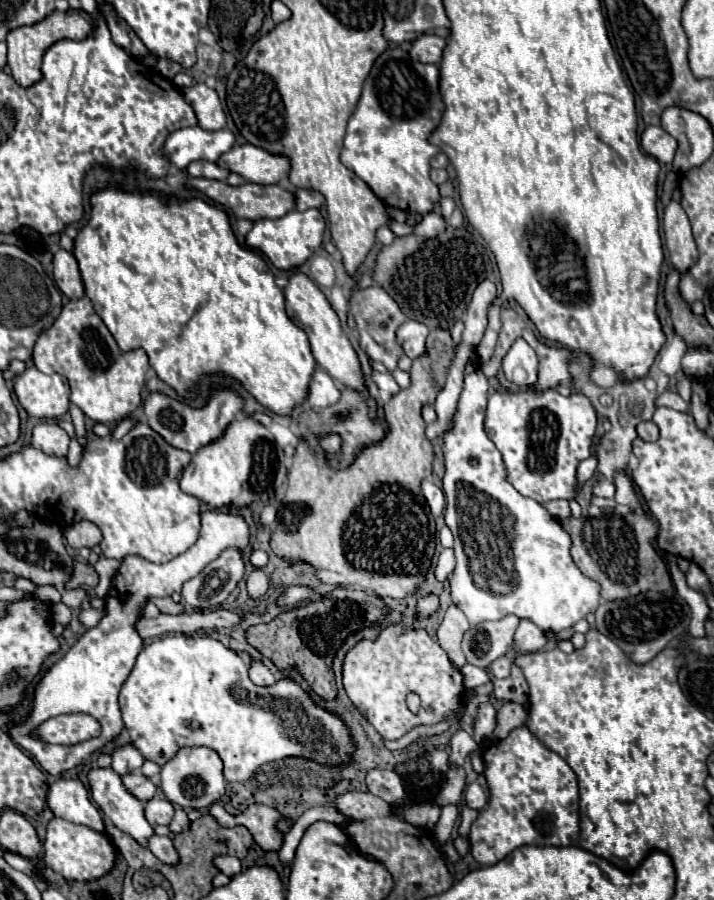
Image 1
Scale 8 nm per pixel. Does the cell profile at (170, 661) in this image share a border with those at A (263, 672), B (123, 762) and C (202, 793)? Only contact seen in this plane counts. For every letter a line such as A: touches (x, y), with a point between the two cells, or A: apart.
A: touches (253, 681)
B: touches (139, 750)
C: touches (207, 748)

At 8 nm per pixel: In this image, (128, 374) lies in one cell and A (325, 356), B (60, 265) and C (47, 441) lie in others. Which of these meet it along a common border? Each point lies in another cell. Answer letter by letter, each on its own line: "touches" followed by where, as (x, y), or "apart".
A: touches (113, 335)
B: touches (75, 299)
C: apart

